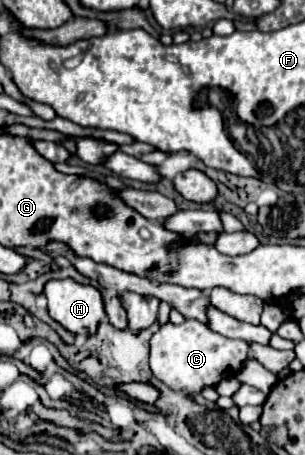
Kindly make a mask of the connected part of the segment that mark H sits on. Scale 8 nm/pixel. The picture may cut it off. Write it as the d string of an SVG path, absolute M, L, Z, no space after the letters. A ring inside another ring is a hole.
M58 280L58 282L48 282L44 286L44 296L48 298L50 316L72 334L94 334L98 322L106 318L102 294L94 286L86 286L76 280Z

